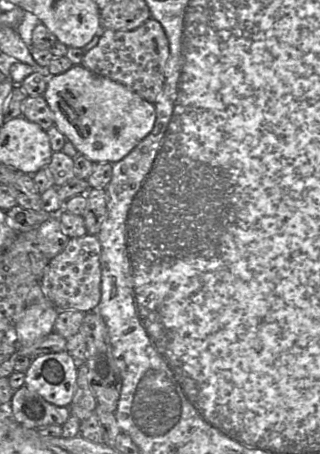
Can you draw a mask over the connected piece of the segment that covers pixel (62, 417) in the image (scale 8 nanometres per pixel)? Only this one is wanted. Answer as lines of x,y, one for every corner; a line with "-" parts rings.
25,385
14,391
9,411
22,427
32,429
46,425
62,426
70,416
68,407
58,407
47,402

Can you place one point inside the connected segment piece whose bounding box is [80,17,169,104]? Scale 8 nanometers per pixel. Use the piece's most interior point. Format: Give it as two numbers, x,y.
137,58

